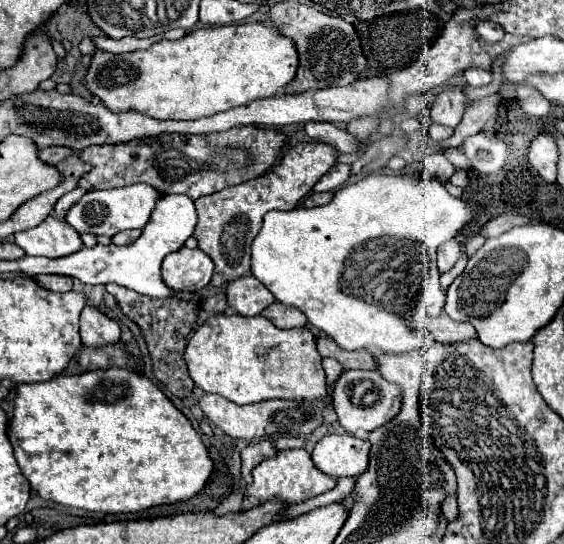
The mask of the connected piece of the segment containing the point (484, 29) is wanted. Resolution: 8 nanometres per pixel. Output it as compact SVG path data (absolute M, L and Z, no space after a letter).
M481 21L481 23L477 23L477 25L475 25L475 33L477 33L481 39L489 41L489 43L501 41L503 35L505 35L505 31L501 29L501 25L497 25L497 23L493 23L493 21Z

